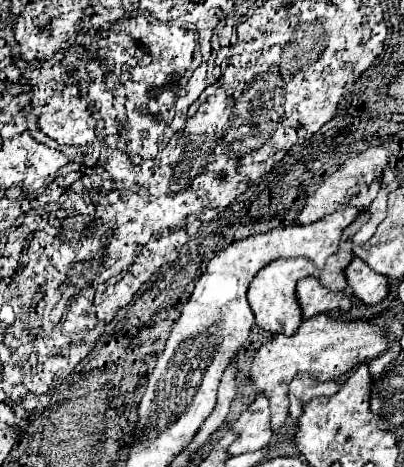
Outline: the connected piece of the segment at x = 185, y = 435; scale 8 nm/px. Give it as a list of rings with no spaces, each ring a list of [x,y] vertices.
[[[343,205],[333,215],[327,215],[315,223],[287,225],[235,241],[209,261],[189,303],[173,325],[165,349],[157,355],[155,369],[147,377],[139,421],[145,421],[145,417],[153,413],[153,433],[135,433],[135,441],[153,441],[157,437],[169,441],[189,441],[201,429],[217,403],[217,387],[225,369],[237,359],[239,349],[247,343],[251,327],[255,325],[253,311],[247,303],[247,287],[253,277],[271,261],[291,257],[305,257],[313,261],[317,269],[321,269],[325,259],[337,251],[343,229],[349,227],[357,215],[357,207]]]

